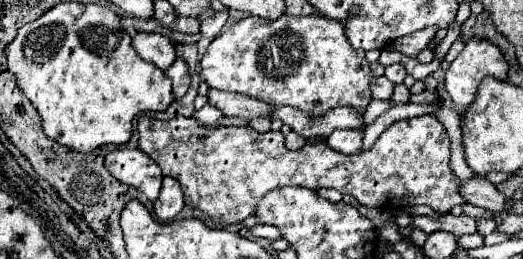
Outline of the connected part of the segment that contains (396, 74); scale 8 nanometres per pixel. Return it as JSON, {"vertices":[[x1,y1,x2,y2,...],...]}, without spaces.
{"vertices":[[391,65,391,67,385,67,385,77,387,77,391,83,395,83,395,85,403,83,405,75,407,75,407,71,405,71,403,65]]}

